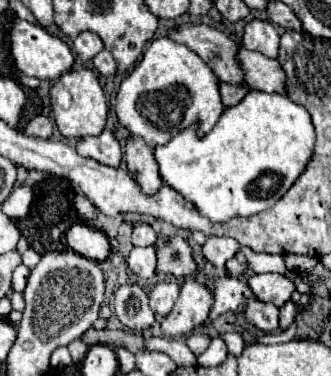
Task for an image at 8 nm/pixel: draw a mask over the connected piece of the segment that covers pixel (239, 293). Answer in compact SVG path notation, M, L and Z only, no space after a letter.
M223 274L223 276L215 276L213 284L215 284L215 304L205 324L209 324L213 318L229 310L241 314L245 310L245 302L255 298L255 294L251 292L251 288L247 288L247 282L243 278Z

